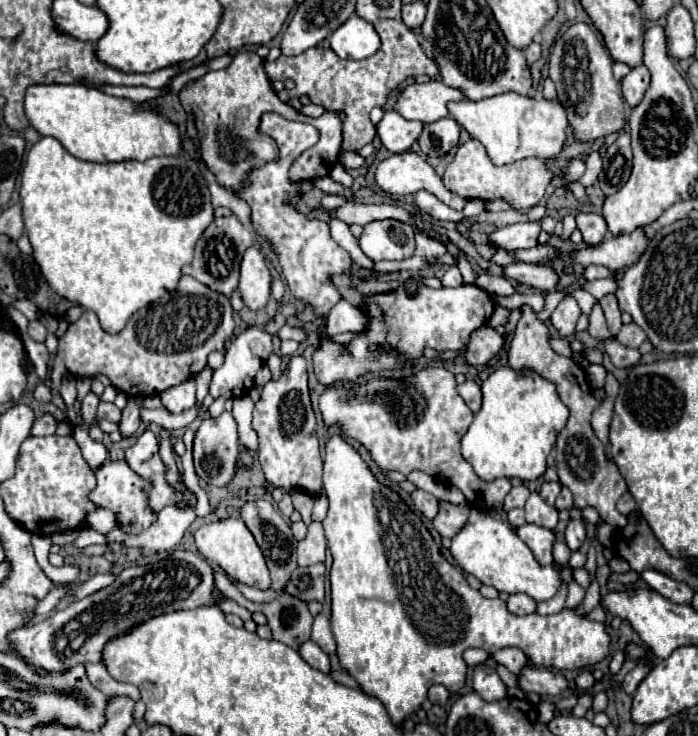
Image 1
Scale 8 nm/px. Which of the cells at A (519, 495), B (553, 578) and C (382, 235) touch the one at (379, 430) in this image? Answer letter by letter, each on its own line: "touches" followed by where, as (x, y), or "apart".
A: touches (504, 499)
B: touches (485, 510)
C: apart

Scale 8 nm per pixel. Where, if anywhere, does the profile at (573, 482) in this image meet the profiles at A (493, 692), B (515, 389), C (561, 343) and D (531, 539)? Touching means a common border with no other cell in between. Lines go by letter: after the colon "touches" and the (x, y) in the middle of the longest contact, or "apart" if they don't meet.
A: apart
B: touches (556, 391)
C: touches (551, 346)
D: apart

